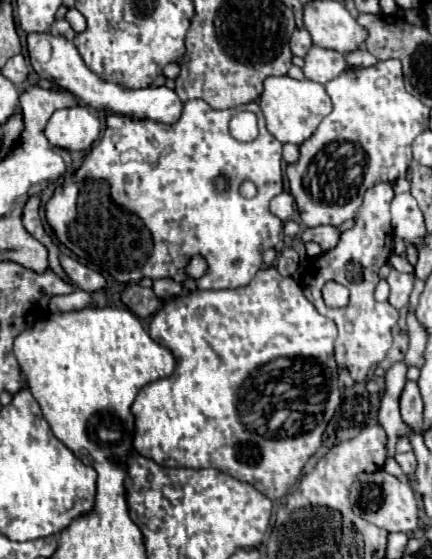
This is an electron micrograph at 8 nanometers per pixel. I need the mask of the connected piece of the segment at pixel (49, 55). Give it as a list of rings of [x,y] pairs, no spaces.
[[[32,33],[32,35],[28,35],[28,51],[30,51],[30,63],[32,63],[32,67],[34,67],[34,71],[42,77],[42,79],[48,79],[48,81],[52,81],[56,87],[60,87],[60,89],[68,89],[70,93],[74,93],[82,103],[86,103],[88,107],[92,107],[92,109],[102,109],[102,111],[106,111],[106,113],[114,113],[114,115],[128,115],[128,117],[136,117],[136,119],[150,119],[150,121],[156,121],[156,123],[176,123],[178,119],[180,119],[180,115],[182,115],[182,109],[184,109],[184,105],[182,105],[182,101],[180,101],[180,97],[176,95],[176,91],[174,89],[168,89],[168,87],[144,87],[144,89],[124,89],[122,85],[116,85],[116,83],[112,83],[112,81],[104,81],[100,75],[96,75],[96,73],[92,73],[86,65],[84,65],[84,59],[80,57],[80,53],[78,53],[78,49],[70,43],[70,41],[66,41],[64,37],[54,37],[54,35],[50,35],[50,33],[42,33],[42,35],[38,35],[38,33]]]

